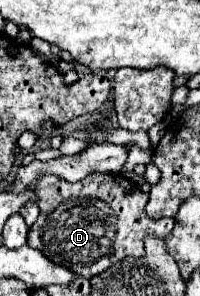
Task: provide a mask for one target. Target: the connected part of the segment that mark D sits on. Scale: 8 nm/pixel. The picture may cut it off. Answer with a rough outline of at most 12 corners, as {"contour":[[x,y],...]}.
{"contour":[[124,175],[38,181],[28,245],[90,279],[142,257],[148,193]]}

